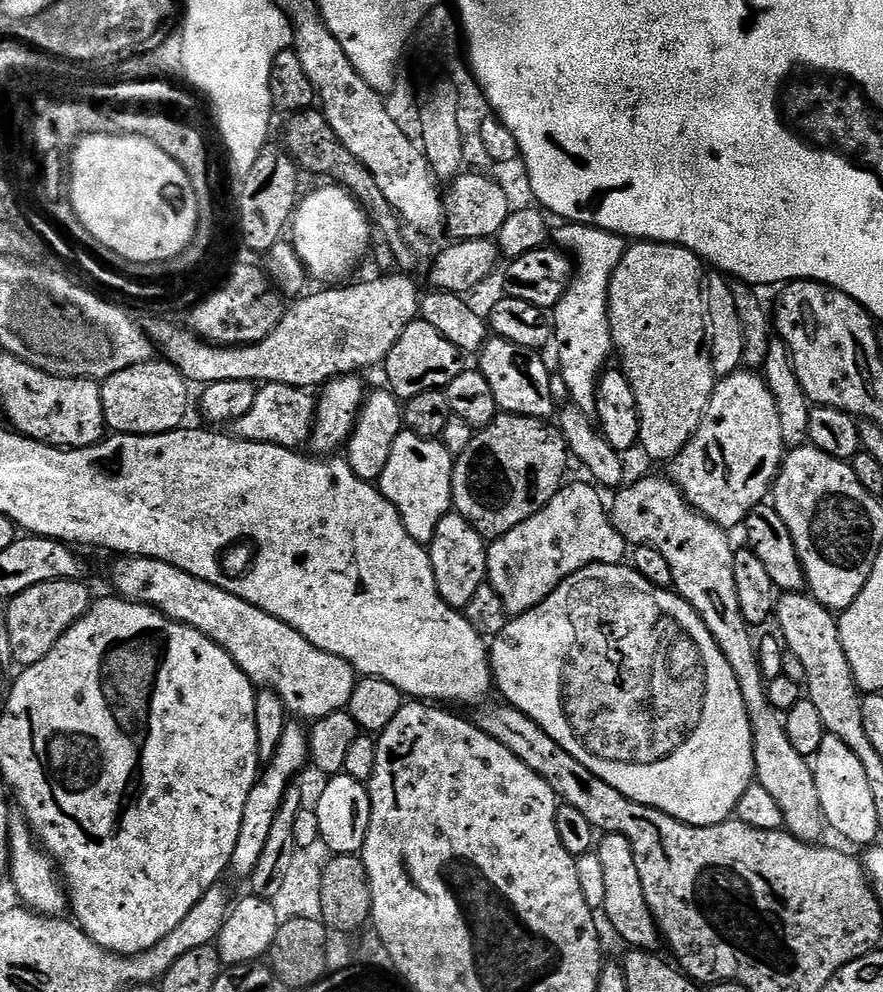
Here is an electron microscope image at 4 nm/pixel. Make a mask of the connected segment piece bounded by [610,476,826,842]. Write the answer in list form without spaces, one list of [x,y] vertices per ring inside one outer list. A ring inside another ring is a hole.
[[[648,476],[645,480],[638,481],[637,484],[630,484],[621,487],[613,495],[617,496],[610,500],[610,515],[614,530],[618,530],[618,534],[622,534],[629,545],[645,544],[658,550],[662,558],[666,558],[667,564],[670,565],[672,588],[700,615],[702,622],[706,622],[706,630],[710,630],[714,642],[718,642],[722,654],[726,654],[726,662],[730,662],[730,670],[734,670],[738,678],[738,686],[742,690],[742,698],[746,702],[746,710],[752,727],[752,749],[756,767],[755,783],[765,788],[774,797],[774,802],[778,802],[778,807],[782,809],[784,828],[790,835],[809,842],[819,841],[819,836],[826,832],[826,825],[822,806],[818,802],[818,786],[814,786],[812,765],[805,756],[798,754],[798,750],[794,750],[794,746],[790,746],[790,738],[786,738],[784,729],[784,717],[778,710],[774,710],[774,706],[770,706],[768,701],[768,685],[759,668],[757,645],[754,643],[754,637],[752,638],[748,633],[751,632],[750,625],[742,618],[742,610],[738,606],[738,590],[734,586],[736,552],[731,542],[728,541],[729,533],[692,508],[680,489],[674,485],[672,480],[664,476],[663,478]]]

